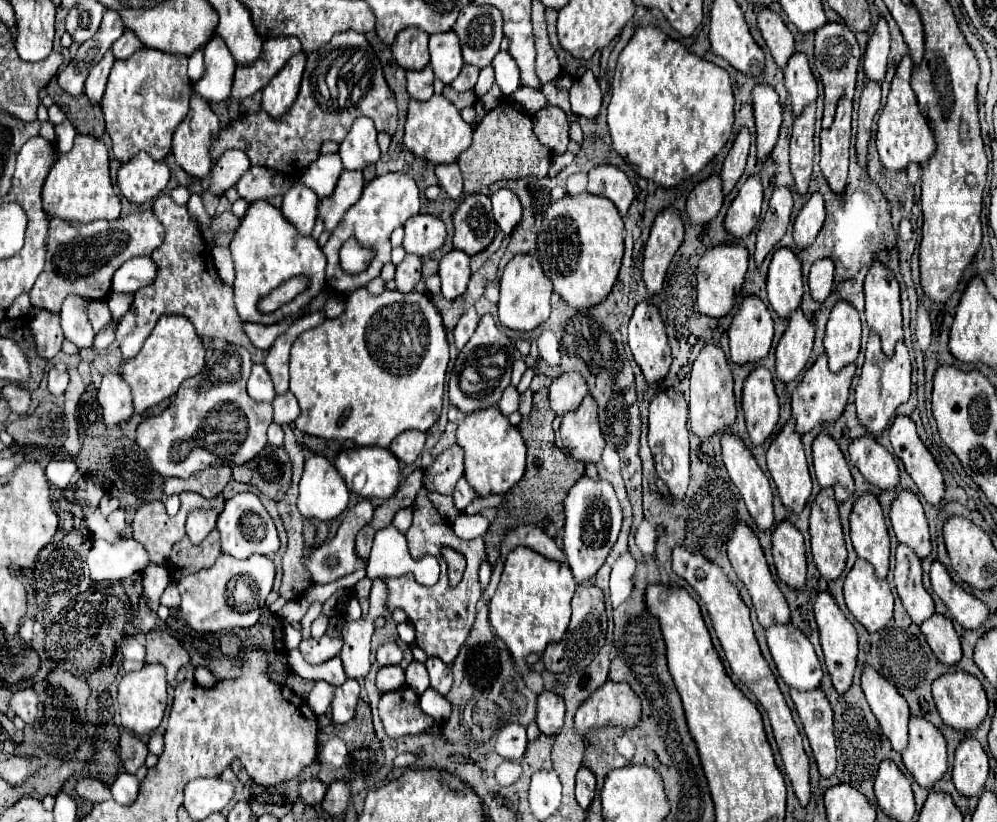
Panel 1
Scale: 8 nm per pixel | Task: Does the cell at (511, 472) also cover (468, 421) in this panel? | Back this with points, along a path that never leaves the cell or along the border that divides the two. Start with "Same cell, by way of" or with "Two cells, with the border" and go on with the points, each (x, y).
Same cell, by way of (483, 452)

